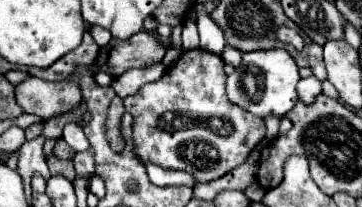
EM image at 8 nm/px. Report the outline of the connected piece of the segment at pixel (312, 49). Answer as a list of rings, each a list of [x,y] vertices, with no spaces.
[[[306,38],[304,50],[296,52],[296,64],[312,68],[312,72],[318,80],[326,80],[326,70],[324,70],[324,62],[322,62],[322,46],[314,44],[314,40]]]

